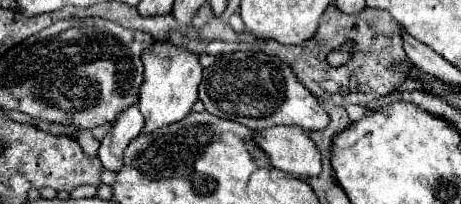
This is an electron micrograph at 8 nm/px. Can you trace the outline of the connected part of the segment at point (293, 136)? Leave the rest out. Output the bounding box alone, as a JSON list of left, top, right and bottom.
[252,126,322,178]

